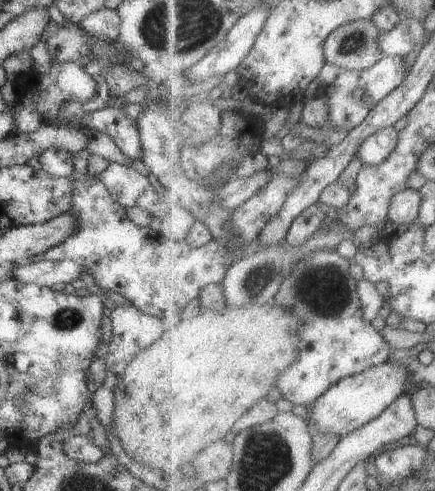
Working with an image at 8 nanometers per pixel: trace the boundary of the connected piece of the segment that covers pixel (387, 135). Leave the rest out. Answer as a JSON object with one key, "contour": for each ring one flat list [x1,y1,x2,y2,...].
{"contour":[[396,127,382,129,374,133,364,147,360,149,359,158,370,165,382,165,384,161,390,158,390,155,396,151,401,141,401,131]]}

